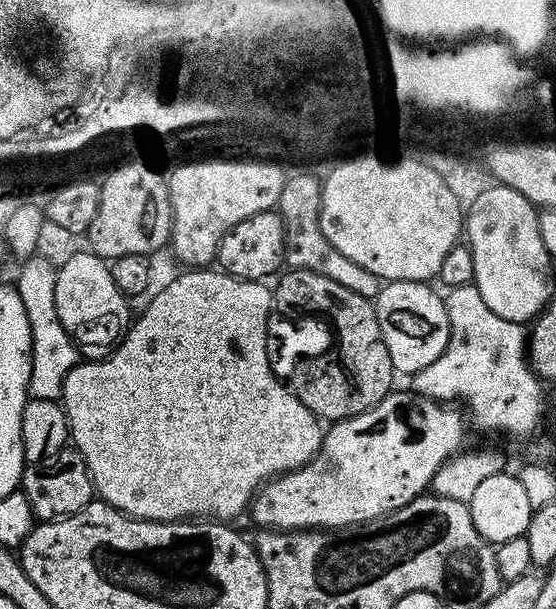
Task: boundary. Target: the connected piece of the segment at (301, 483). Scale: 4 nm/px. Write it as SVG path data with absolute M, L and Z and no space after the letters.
M391 390L390 394L385 395L379 403L372 409L368 409L364 413L360 413L356 417L348 417L347 419L337 420L333 424L334 427L325 432L322 436L322 447L315 453L314 458L310 462L305 463L302 467L296 468L295 471L287 471L284 475L279 475L267 482L265 486L259 490L258 494L252 500L252 512L254 511L254 519L262 529L273 529L276 531L308 531L311 529L333 529L336 527L355 527L358 523L367 523L373 519L380 518L381 515L392 513L396 509L400 509L404 505L411 503L415 497L423 494L433 484L436 473L441 469L443 463L448 459L453 459L455 455L463 450L462 438L466 435L466 423L463 412L454 405L443 405L439 400L428 399L424 395L415 393L413 390L398 391Z

